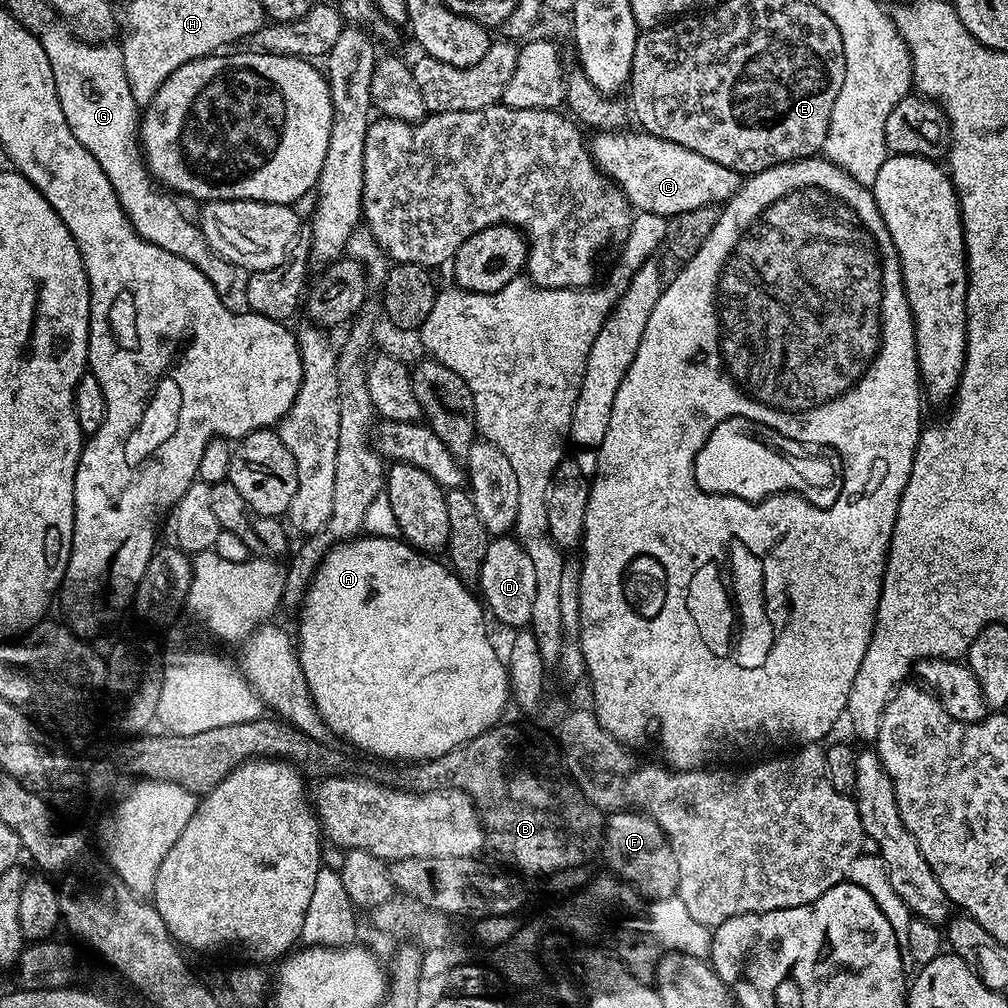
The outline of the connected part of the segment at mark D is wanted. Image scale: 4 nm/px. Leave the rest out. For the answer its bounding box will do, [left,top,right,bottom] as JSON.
[478,538,537,630]

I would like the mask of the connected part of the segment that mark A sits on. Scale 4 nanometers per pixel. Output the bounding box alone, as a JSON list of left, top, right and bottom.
[298,534,510,762]

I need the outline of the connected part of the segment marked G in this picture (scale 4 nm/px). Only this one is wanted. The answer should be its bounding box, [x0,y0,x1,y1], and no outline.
[40,26,237,294]

